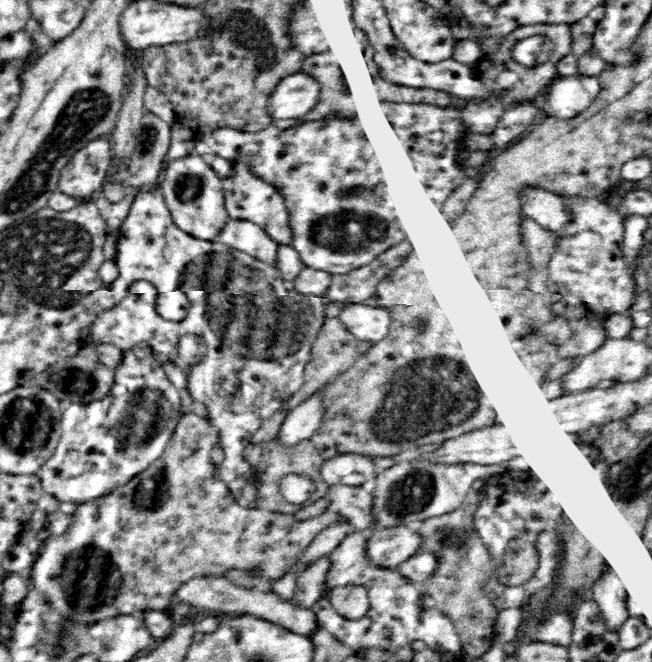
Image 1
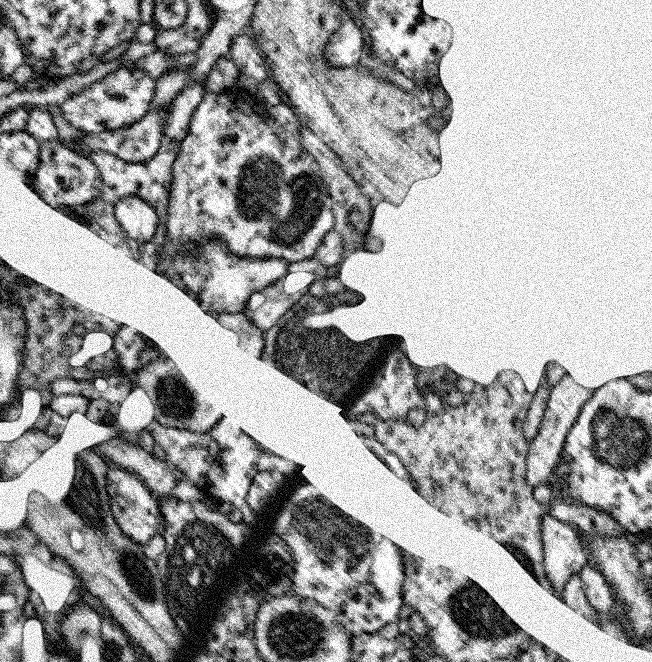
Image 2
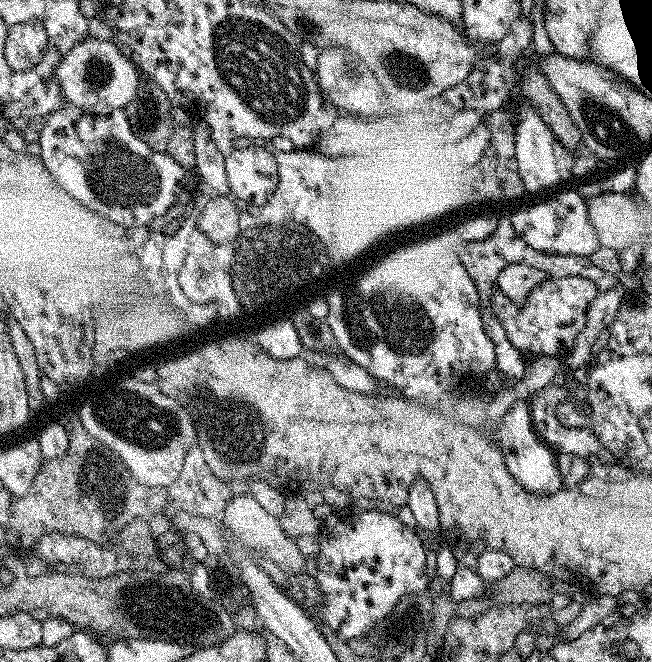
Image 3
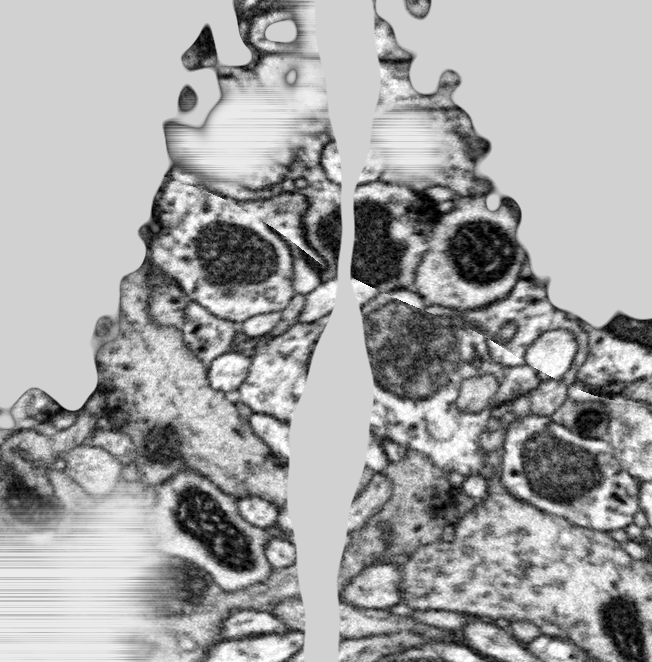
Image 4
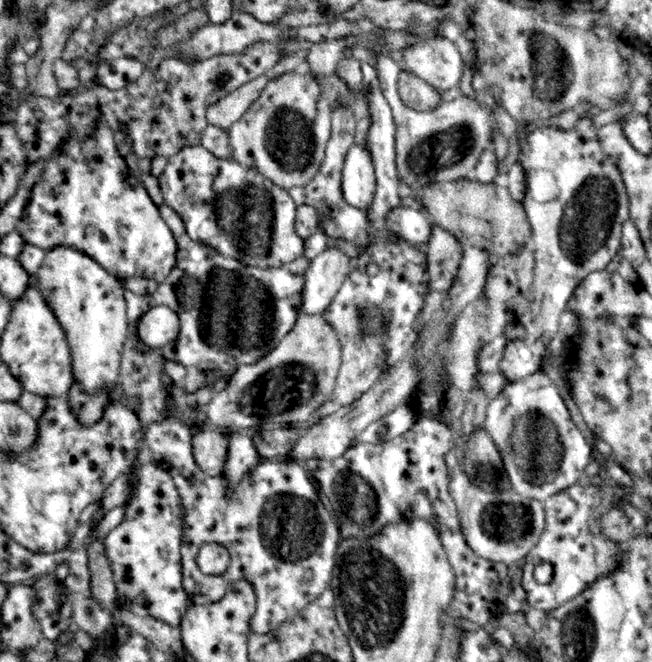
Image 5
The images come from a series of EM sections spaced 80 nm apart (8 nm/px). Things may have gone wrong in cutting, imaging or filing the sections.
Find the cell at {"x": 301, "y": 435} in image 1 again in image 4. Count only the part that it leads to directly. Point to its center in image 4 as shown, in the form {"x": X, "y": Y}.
{"x": 280, "y": 439}

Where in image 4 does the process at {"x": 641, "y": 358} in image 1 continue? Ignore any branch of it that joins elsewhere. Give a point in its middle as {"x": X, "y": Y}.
{"x": 98, "y": 473}

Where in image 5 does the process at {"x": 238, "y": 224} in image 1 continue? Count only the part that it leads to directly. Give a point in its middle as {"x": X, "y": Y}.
{"x": 324, "y": 277}

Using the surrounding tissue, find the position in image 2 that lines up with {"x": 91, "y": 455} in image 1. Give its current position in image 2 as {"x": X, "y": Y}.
{"x": 354, "y": 581}

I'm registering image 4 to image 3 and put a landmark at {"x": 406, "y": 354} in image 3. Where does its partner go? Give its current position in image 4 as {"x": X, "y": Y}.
{"x": 204, "y": 258}

